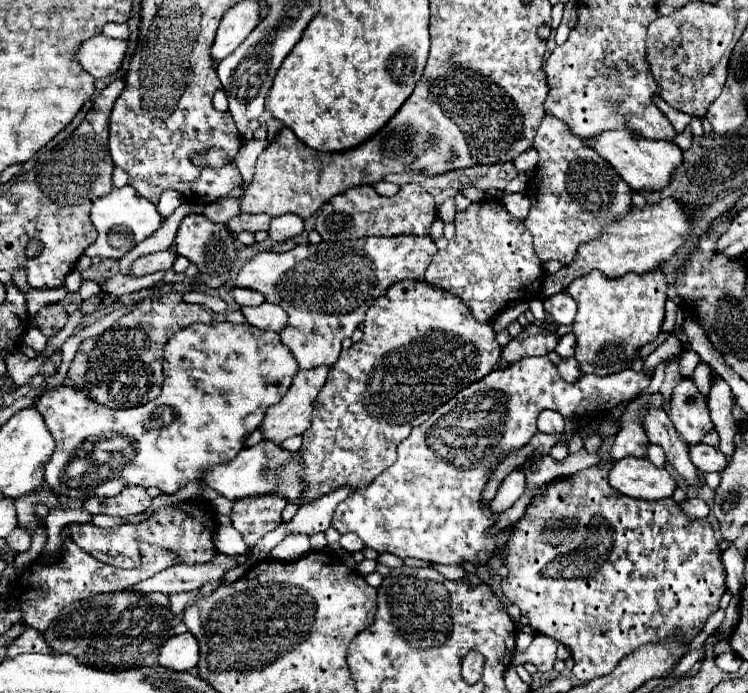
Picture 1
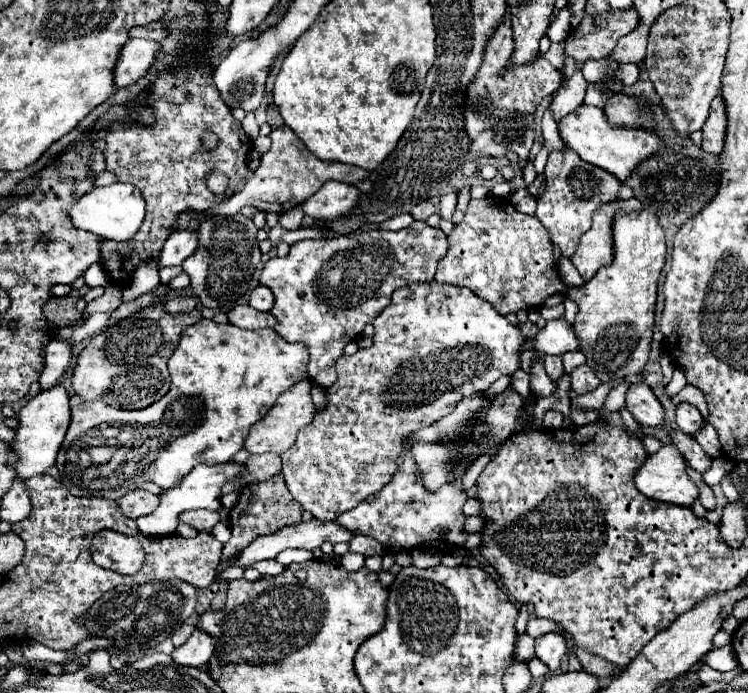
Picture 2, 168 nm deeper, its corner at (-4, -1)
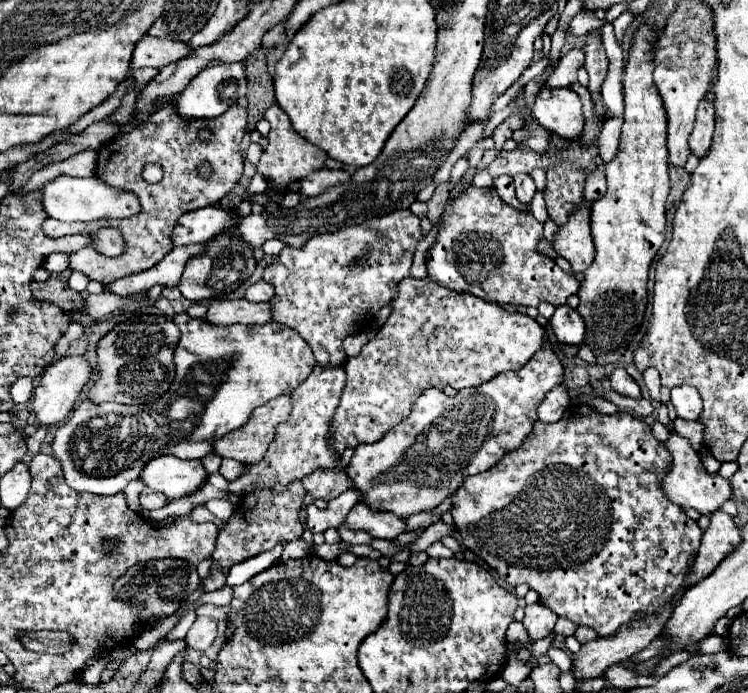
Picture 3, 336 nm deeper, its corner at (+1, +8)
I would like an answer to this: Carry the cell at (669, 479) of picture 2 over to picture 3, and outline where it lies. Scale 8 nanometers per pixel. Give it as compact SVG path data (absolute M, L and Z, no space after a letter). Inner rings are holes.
M672 434L670 440L666 442L670 454L674 456L674 462L670 466L670 472L664 476L662 482L662 490L668 496L668 500L672 500L674 504L678 504L680 508L694 508L700 514L712 516L716 510L720 510L720 506L730 498L732 494L732 486L728 478L722 478L720 474L710 474L700 460L700 454L694 452L694 448L690 448L690 442L678 434Z

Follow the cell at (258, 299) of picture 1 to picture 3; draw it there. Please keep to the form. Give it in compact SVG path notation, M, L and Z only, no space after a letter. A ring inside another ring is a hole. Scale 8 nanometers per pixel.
M260 280L260 282L252 284L252 286L246 290L246 296L244 296L244 298L250 300L250 302L270 302L270 300L274 298L274 288L272 288L268 282Z

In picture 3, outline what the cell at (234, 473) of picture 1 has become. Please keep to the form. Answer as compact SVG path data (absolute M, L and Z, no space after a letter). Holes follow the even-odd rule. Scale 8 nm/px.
M158 456L146 464L140 478L152 490L160 490L168 500L188 496L206 482L200 460L180 460L176 456Z

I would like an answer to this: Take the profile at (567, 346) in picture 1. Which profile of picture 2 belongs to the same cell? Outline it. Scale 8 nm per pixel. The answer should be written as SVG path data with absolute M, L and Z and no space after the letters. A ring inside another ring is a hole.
M571 351L571 353L565 353L565 355L563 355L563 363L565 363L565 371L569 373L569 371L573 371L575 367L579 367L581 363L585 363L585 357L583 357L583 353L579 353L579 351Z

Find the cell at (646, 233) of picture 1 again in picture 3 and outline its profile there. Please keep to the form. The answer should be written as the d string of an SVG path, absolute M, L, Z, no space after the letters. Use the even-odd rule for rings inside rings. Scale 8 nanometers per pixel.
M582 200L570 214L570 220L554 234L554 250L566 258L576 274L584 272L594 260L594 244L590 234L590 200Z

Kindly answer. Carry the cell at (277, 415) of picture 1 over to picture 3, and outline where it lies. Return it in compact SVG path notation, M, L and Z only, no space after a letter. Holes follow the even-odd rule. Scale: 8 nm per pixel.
M278 396L270 404L258 406L248 424L218 440L214 440L214 454L222 458L234 458L242 464L254 464L262 460L270 442L274 440L276 426L290 416L290 396Z

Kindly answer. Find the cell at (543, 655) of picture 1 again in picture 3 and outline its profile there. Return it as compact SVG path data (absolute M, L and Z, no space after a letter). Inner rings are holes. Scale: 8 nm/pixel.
M540 602L526 604L524 612L526 612L526 616L524 616L522 624L528 630L532 640L544 638L548 632L554 630L554 624L556 624L558 616L550 608L546 608L544 604L540 604Z

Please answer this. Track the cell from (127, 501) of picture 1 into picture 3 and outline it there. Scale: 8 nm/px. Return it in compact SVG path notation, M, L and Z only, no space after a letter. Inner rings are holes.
M144 488L140 494L140 504L144 510L156 510L156 508L166 506L168 500L166 500L166 496L162 496L162 492L156 492L152 488Z

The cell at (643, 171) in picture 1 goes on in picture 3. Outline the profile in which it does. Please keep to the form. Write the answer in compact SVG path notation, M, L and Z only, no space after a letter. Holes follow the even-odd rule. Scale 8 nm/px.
M540 88L530 112L538 124L566 140L576 140L584 126L580 98L566 88Z

